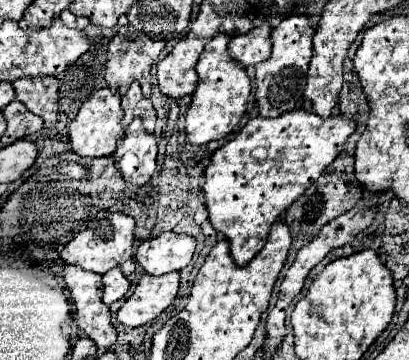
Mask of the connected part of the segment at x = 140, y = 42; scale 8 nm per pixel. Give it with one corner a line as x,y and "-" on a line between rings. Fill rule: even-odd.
131,25
121,27
117,31
117,35
109,41
107,69
105,69
107,85
123,95
123,93
127,93
127,89
129,89
129,85
133,81
139,81
139,85
143,87
143,95
151,97
151,77
149,77
149,71
151,71
153,65
159,62
159,53
163,51
163,47
165,47
165,43
161,43
159,39
149,39
147,35
135,33
131,29

